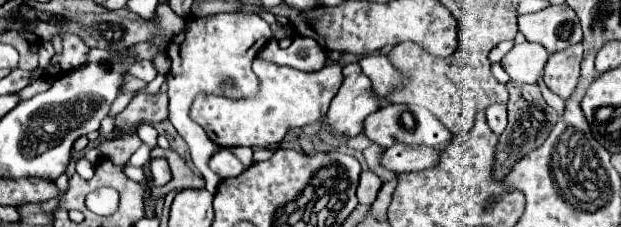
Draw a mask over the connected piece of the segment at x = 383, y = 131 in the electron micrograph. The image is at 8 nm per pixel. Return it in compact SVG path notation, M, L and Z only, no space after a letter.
M387 105L375 111L365 121L365 135L381 147L393 147L397 143L415 143L429 147L443 147L451 141L451 133L437 121L437 117L419 105Z

